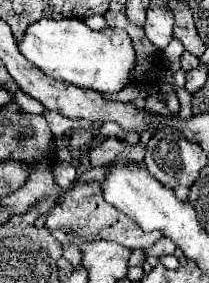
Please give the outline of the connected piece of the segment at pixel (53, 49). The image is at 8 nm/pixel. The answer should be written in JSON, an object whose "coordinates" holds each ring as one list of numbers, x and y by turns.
{"coordinates":[[40,19,32,23,22,39,16,39,20,53,34,63,44,75,68,81,76,87,88,87,98,93,116,93,126,87,134,67,134,49,130,37,122,29,94,31,80,19]]}

